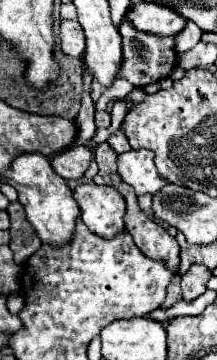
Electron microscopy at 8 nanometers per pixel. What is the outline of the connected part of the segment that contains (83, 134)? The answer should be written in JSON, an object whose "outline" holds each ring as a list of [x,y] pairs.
{"outline":[[[83,64],[83,96],[81,96],[81,110],[79,110],[79,116],[77,116],[77,128],[79,130],[77,130],[75,146],[87,144],[95,134],[95,122],[93,122],[95,104],[93,104],[93,98],[91,98],[91,82],[93,82],[93,74]]]}

